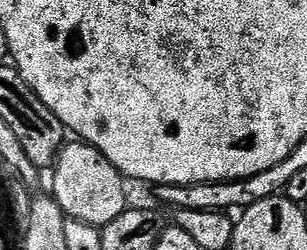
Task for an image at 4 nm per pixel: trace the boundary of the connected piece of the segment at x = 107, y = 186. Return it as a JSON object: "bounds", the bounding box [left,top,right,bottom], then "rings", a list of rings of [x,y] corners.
{"bounds":[51,141,129,228],"rings":[[[66,141],[57,154],[57,160],[51,167],[51,173],[53,173],[51,196],[70,220],[100,228],[111,223],[125,209],[128,209],[129,202],[123,194],[125,182],[121,171],[114,168],[88,142]]]}

